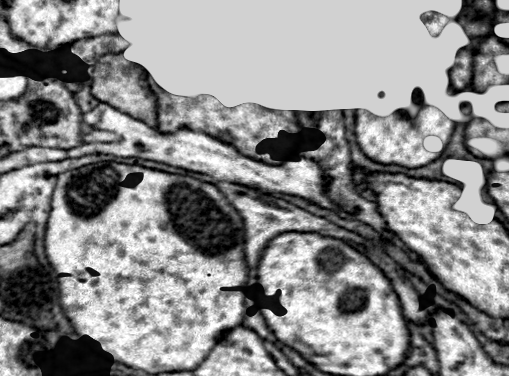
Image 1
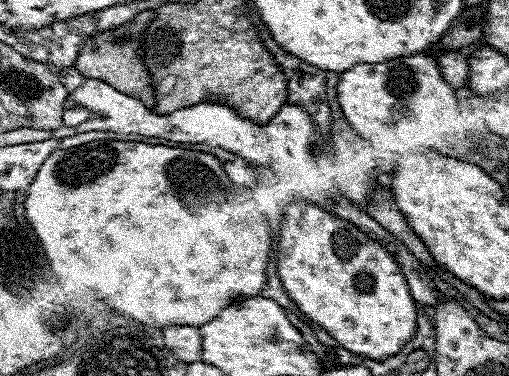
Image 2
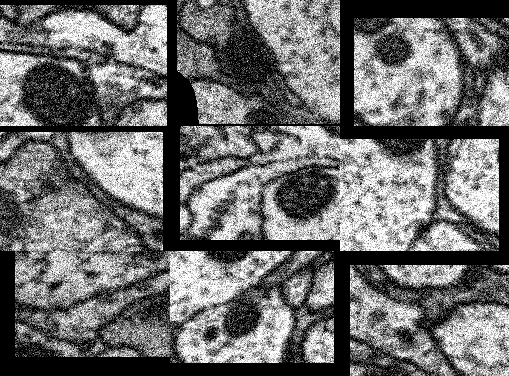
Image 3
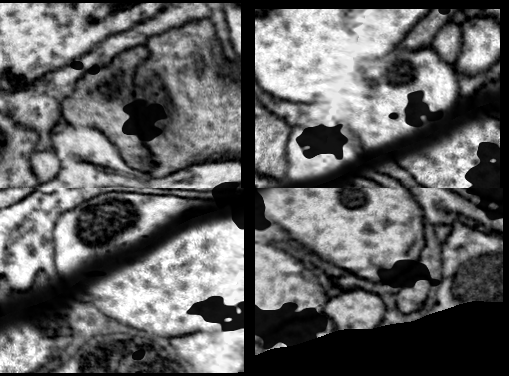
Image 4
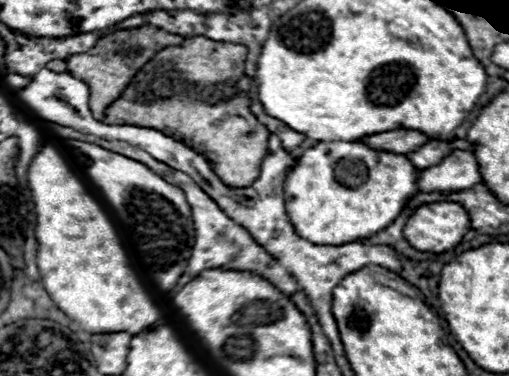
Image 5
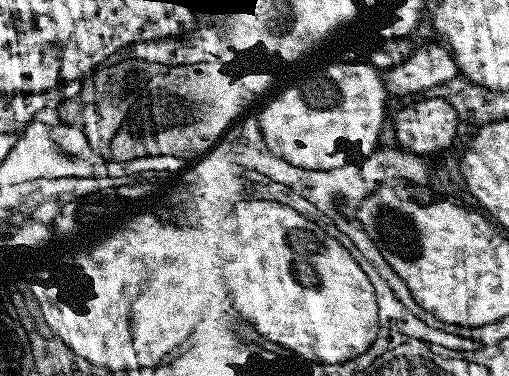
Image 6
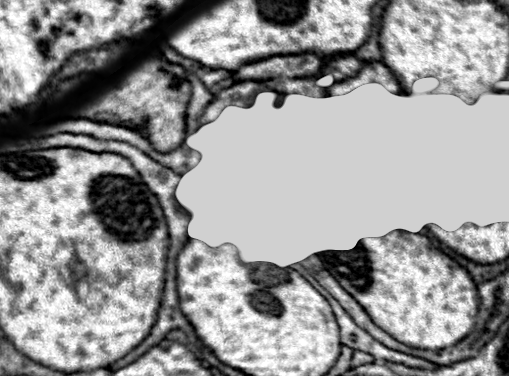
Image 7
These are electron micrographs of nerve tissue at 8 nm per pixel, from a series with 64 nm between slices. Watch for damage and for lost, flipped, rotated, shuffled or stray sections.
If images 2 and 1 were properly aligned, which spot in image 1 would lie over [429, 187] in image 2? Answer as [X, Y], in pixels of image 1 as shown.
[417, 209]

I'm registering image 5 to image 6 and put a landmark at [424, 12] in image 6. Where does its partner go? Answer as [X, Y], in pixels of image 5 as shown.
[464, 121]

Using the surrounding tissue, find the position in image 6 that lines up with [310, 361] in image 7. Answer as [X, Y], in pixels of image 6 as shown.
[350, 342]

